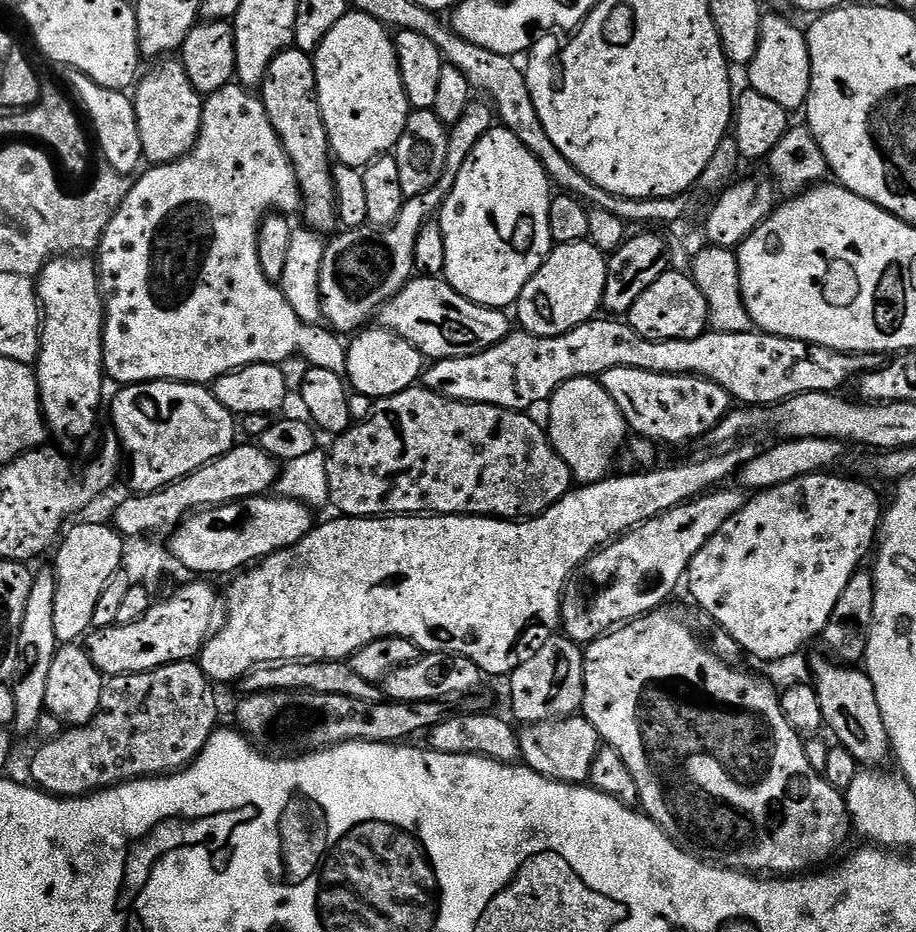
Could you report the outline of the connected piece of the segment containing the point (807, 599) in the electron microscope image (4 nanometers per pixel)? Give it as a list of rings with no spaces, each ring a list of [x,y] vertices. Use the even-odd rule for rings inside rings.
[[[813,474],[811,476],[803,476],[797,480],[786,482],[782,486],[774,486],[773,488],[765,488],[757,491],[756,496],[745,503],[742,510],[738,510],[738,514],[731,516],[718,530],[718,534],[714,534],[706,542],[706,546],[702,546],[702,550],[698,550],[698,554],[694,554],[694,558],[688,564],[686,573],[686,588],[692,591],[692,596],[696,599],[696,604],[713,620],[719,631],[730,634],[730,638],[734,638],[737,649],[741,653],[749,652],[756,660],[784,660],[787,656],[795,654],[799,648],[804,648],[812,639],[819,637],[823,633],[826,622],[830,622],[830,614],[834,614],[834,606],[838,603],[838,598],[842,594],[842,590],[846,590],[846,582],[850,582],[850,578],[861,567],[860,559],[869,552],[877,543],[878,533],[880,530],[880,522],[882,519],[882,500],[876,497],[876,492],[868,484],[859,484],[856,480],[843,480],[840,476],[832,476],[836,474]]]

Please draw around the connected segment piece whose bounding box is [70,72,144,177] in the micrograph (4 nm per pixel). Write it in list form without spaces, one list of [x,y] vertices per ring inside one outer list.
[[[72,72],[70,78],[72,78],[73,90],[76,91],[78,95],[80,95],[80,100],[82,103],[84,103],[85,109],[83,108],[83,111],[86,113],[86,116],[87,116],[86,111],[88,111],[88,116],[90,119],[92,119],[92,128],[94,131],[96,131],[96,140],[94,136],[94,144],[95,144],[95,147],[96,147],[96,144],[98,147],[100,147],[100,152],[102,155],[104,155],[104,156],[101,156],[103,163],[108,164],[114,170],[118,170],[118,174],[122,174],[123,176],[126,176],[126,177],[131,177],[133,175],[132,171],[134,171],[135,168],[139,166],[139,164],[142,164],[142,161],[144,160],[144,151],[142,150],[142,138],[138,138],[138,118],[136,117],[136,105],[134,103],[133,97],[129,95],[127,91],[115,92],[114,90],[110,90],[109,88],[103,88],[102,86],[98,86],[90,78],[86,78],[80,72]]]

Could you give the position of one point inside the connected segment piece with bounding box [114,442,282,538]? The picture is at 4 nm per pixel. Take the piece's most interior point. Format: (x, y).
(245, 471)

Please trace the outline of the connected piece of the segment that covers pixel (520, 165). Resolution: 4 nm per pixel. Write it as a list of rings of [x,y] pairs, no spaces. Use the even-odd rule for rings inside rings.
[[[492,127],[470,150],[454,190],[438,213],[446,238],[443,279],[470,302],[511,309],[554,247],[550,234],[553,195],[554,185],[538,158],[508,128]]]

